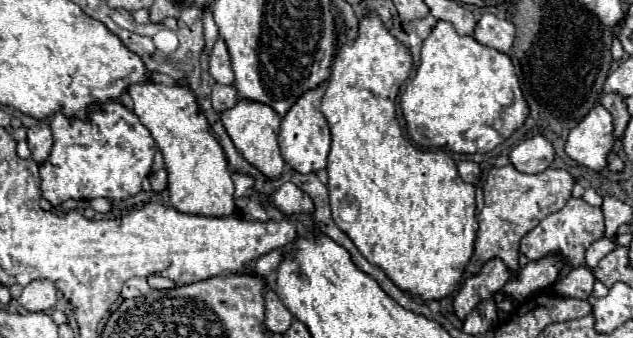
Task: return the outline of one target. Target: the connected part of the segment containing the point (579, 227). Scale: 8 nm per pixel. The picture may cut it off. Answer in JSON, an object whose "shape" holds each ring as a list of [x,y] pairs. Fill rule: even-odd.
{"shape":[[[570,198],[560,212],[546,216],[534,230],[530,230],[522,238],[520,252],[532,262],[542,260],[546,256],[560,256],[564,264],[560,270],[560,278],[564,278],[572,268],[586,266],[586,260],[584,260],[586,248],[590,248],[592,242],[600,240],[600,232],[604,232],[602,210],[586,204],[582,198]]]}

